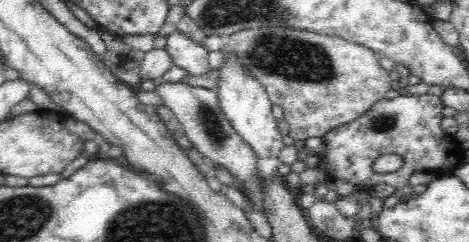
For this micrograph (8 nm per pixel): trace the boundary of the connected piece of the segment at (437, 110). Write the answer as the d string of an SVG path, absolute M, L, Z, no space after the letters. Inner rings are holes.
M433 94L423 95L400 95L394 99L381 99L373 104L370 111L363 116L358 117L352 123L347 123L342 127L337 127L329 131L323 137L325 144L325 153L323 153L323 161L327 164L328 169L325 171L329 179L343 181L355 186L358 189L362 185L367 185L372 189L377 185L393 186L397 190L402 190L409 184L409 179L414 171L433 172L436 169L441 169L448 160L450 151L453 149L450 146L451 140L440 127L441 121L444 119L442 111L444 104L442 98ZM383 155L397 155L403 159L403 165L394 173L375 173L373 171L373 163Z

